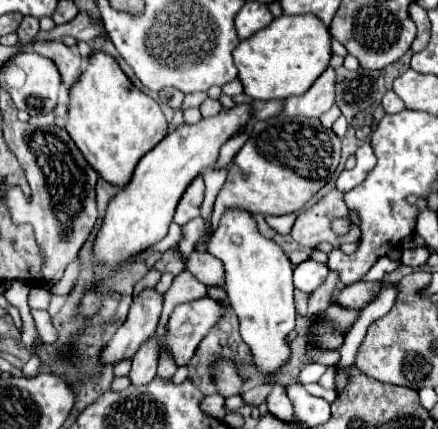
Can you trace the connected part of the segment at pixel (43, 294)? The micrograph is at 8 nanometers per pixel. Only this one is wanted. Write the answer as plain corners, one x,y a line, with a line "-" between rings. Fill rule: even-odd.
32,287
30,295
28,295
28,305
32,309
48,309
50,299
52,299
52,295
48,293
48,289
44,289
44,287

